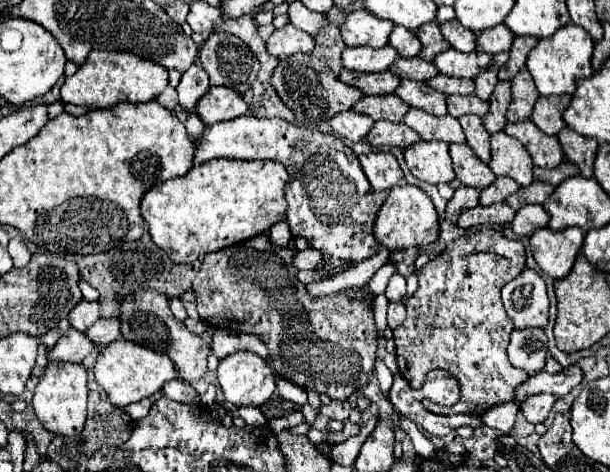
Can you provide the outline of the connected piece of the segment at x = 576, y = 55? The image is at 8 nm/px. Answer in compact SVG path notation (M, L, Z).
M566 23L564 27L560 27L554 33L554 37L540 39L526 59L526 69L530 71L538 93L540 95L564 95L564 93L572 95L576 91L576 79L592 75L592 67L590 67L592 49L594 49L592 37L574 23Z

